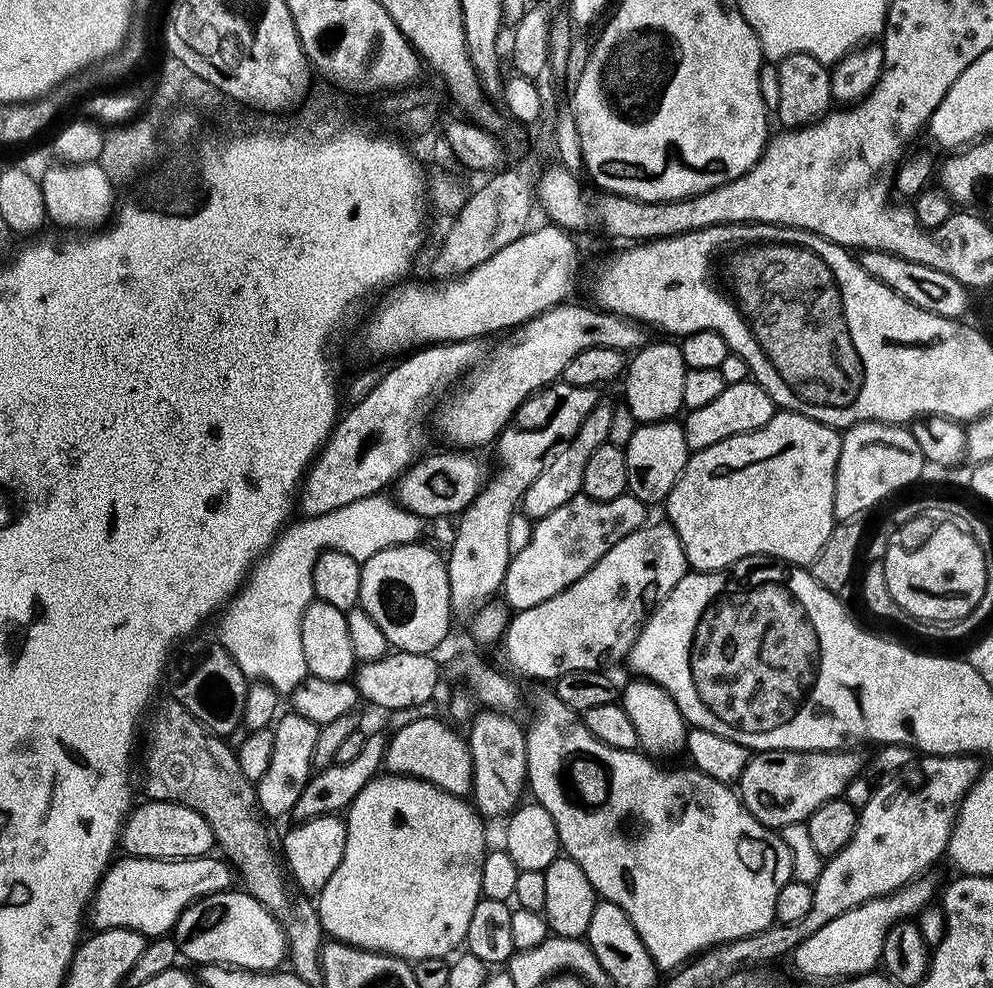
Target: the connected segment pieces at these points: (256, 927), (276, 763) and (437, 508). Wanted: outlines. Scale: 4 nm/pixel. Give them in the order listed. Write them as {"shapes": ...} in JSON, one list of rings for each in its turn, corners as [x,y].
{"shapes":[[[[247,890],[236,891],[204,896],[184,911],[174,929],[179,955],[193,960],[196,966],[229,964],[259,972],[277,971],[289,955],[286,928],[284,930],[281,921]]],[[[288,710],[283,717],[275,721],[272,732],[272,753],[270,766],[266,766],[266,774],[255,781],[256,802],[265,817],[288,816],[298,802],[298,794],[308,785],[309,776],[313,775],[315,742],[318,740],[321,725],[310,722],[310,718],[302,718],[302,714]]],[[[448,451],[452,452],[440,452],[437,456],[426,457],[427,455],[425,455],[423,458],[417,459],[398,480],[398,485],[400,484],[398,503],[425,521],[436,520],[439,516],[454,515],[453,517],[455,517],[457,514],[463,513],[464,509],[482,491],[480,464],[468,453],[471,451]]]]}

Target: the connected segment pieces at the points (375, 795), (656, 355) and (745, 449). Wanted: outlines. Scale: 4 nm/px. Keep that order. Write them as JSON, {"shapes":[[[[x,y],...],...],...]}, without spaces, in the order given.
{"shapes":[[[[403,774],[373,776],[346,809],[346,850],[338,870],[330,874],[330,882],[318,894],[323,931],[341,944],[389,952],[409,962],[451,957],[465,943],[470,914],[482,898],[480,879],[486,847],[480,822],[476,808],[467,799],[451,796],[427,780]]],[[[662,338],[658,344],[650,342],[643,348],[636,349],[631,353],[630,359],[626,364],[626,371],[622,377],[622,385],[624,384],[624,400],[628,403],[628,412],[636,419],[637,425],[653,424],[659,420],[673,419],[677,414],[676,411],[681,411],[684,408],[684,391],[688,385],[688,364],[684,361],[682,350],[679,343],[673,342],[671,339]]],[[[780,410],[770,418],[770,422],[766,426],[756,428],[752,432],[731,436],[709,448],[695,449],[689,455],[686,466],[680,477],[674,482],[666,501],[666,507],[668,507],[667,523],[680,540],[680,546],[684,549],[684,557],[688,560],[689,569],[697,572],[719,573],[720,568],[734,563],[735,560],[742,559],[743,556],[752,556],[755,552],[761,552],[764,556],[772,556],[768,558],[776,562],[783,562],[788,566],[811,565],[818,553],[824,549],[824,543],[827,542],[828,535],[832,533],[834,527],[832,503],[836,497],[836,467],[840,457],[840,437],[841,433],[828,424],[818,422],[809,416],[803,416],[801,412]]]]}

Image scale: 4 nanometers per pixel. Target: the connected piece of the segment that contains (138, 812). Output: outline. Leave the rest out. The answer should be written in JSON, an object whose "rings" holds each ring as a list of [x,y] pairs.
{"rings":[[[145,799],[143,803],[137,803],[124,821],[122,848],[127,855],[145,856],[151,860],[187,860],[213,851],[211,826],[202,814],[174,801]]]}

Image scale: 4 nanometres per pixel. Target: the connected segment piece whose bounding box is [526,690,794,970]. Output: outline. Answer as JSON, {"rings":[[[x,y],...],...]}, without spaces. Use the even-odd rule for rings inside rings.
{"rings":[[[554,690],[540,692],[532,700],[532,721],[526,728],[528,745],[528,782],[527,787],[534,795],[535,803],[541,804],[554,818],[556,829],[560,835],[560,847],[584,871],[586,878],[592,883],[597,897],[614,902],[626,910],[630,922],[634,922],[634,930],[638,930],[638,938],[650,950],[650,958],[654,958],[657,969],[676,970],[700,955],[701,952],[715,948],[717,944],[729,944],[732,940],[741,940],[750,934],[758,934],[771,928],[776,920],[778,898],[782,894],[782,886],[789,884],[794,878],[792,866],[792,850],[779,831],[767,828],[758,823],[744,808],[739,795],[729,785],[710,778],[704,772],[697,772],[695,767],[676,768],[673,772],[663,772],[652,760],[639,756],[639,751],[627,752],[621,748],[611,748],[596,740],[594,734],[585,726],[583,719],[566,706]]]}

